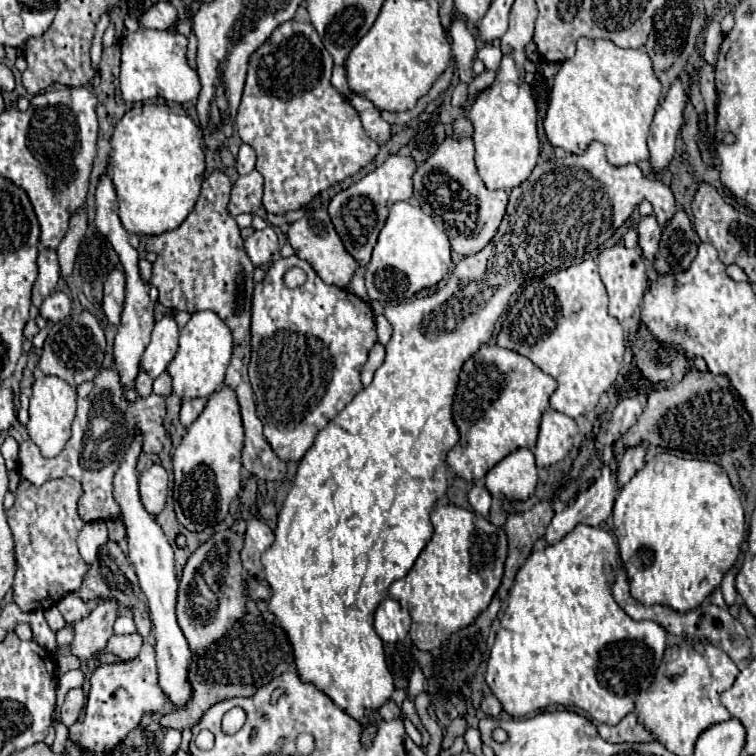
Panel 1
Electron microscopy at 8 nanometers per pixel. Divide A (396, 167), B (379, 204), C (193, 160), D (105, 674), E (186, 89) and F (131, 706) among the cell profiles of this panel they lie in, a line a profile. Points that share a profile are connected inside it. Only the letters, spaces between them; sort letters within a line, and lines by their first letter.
A B
C
D F
E

